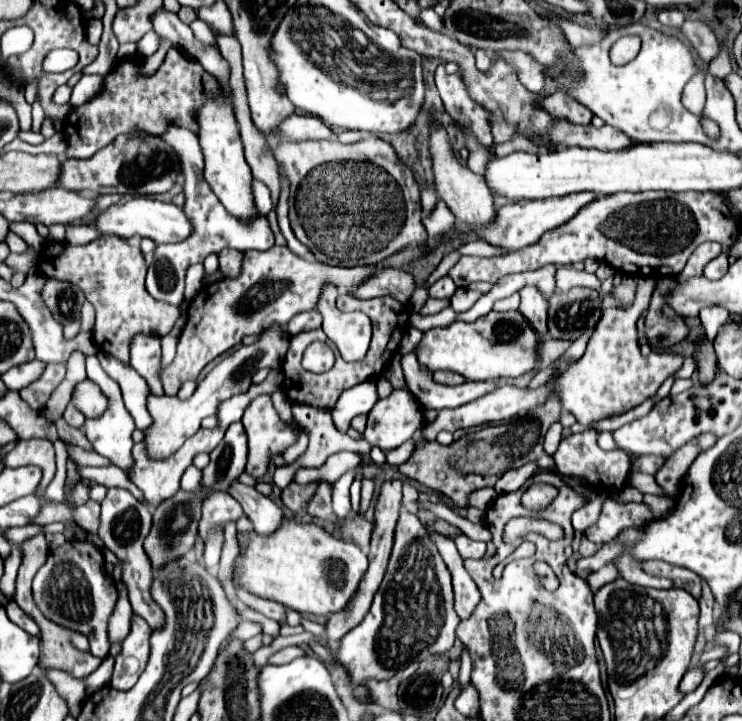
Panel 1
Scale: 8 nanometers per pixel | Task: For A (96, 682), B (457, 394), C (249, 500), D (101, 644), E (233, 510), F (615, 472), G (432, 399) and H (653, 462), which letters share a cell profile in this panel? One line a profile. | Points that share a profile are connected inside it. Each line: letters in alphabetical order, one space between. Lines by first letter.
A
B G
C
D
E
F
H

